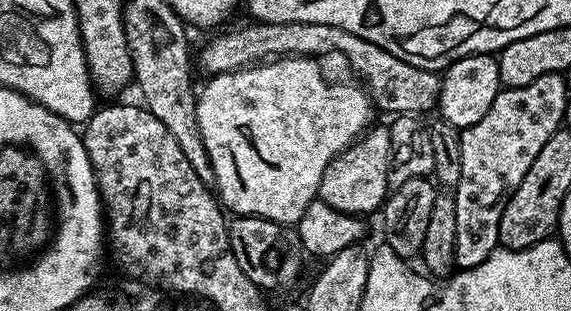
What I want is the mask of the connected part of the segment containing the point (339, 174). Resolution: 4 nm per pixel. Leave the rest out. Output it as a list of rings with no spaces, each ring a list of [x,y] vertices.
[[[369,127],[360,139],[355,140],[345,152],[335,156],[322,174],[318,199],[326,206],[334,206],[342,214],[367,217],[367,212],[379,213],[388,198],[388,168],[392,165],[392,147],[388,128]]]

